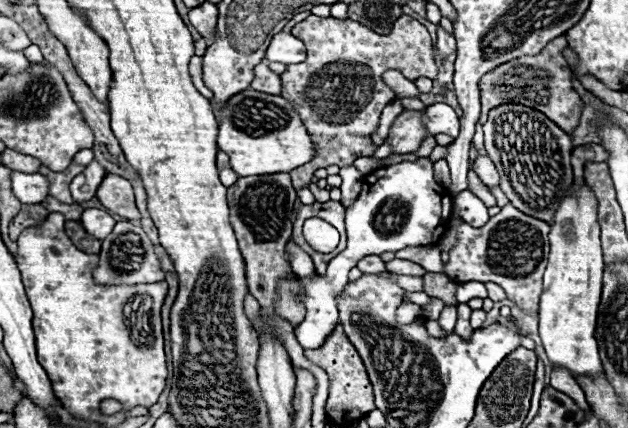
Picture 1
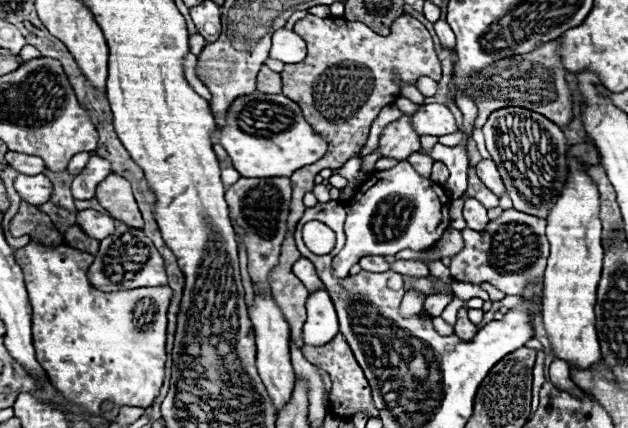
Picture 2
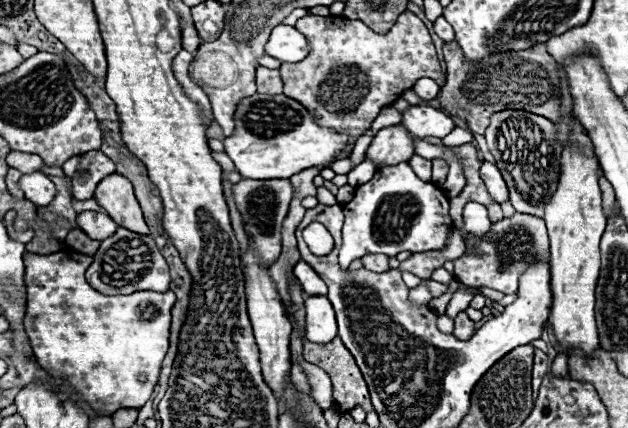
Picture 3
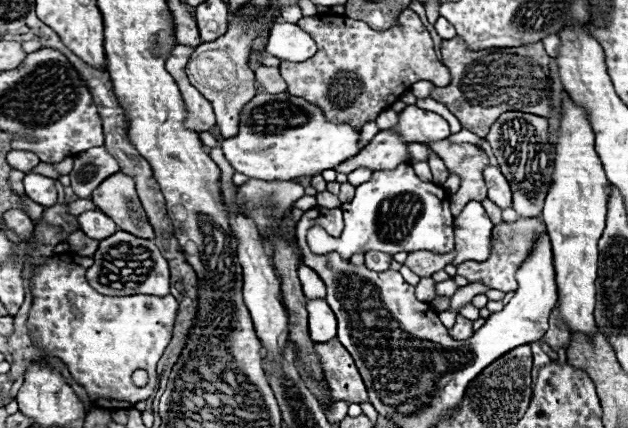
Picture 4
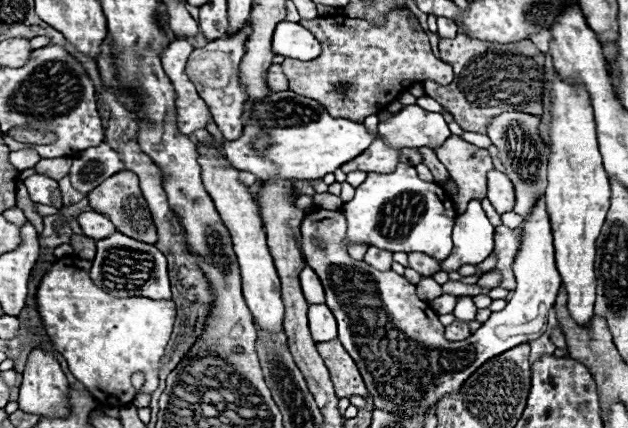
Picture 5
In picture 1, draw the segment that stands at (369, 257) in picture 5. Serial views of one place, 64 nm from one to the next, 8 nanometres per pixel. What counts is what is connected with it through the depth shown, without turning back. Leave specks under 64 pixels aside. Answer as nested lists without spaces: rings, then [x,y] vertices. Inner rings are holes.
[[[366,256],[358,262],[358,268],[364,272],[364,274],[378,274],[378,272],[384,272],[384,262],[380,260],[380,256]]]

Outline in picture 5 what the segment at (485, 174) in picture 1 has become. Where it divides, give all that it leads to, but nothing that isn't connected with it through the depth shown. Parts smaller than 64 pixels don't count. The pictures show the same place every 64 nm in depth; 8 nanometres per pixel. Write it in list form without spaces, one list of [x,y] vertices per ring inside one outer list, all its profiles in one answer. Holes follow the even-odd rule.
[[[498,170],[488,172],[488,200],[498,214],[504,214],[514,208],[514,186],[506,174]]]

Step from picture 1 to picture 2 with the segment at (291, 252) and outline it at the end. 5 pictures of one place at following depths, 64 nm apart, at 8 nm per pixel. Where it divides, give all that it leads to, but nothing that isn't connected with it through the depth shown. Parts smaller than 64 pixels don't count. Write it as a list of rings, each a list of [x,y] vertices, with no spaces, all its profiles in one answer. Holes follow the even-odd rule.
[[[300,258],[298,262],[294,262],[292,272],[294,272],[302,282],[304,282],[304,286],[306,286],[308,290],[318,290],[320,286],[324,286],[322,280],[320,280],[318,274],[316,274],[312,262],[310,262],[308,258]]]

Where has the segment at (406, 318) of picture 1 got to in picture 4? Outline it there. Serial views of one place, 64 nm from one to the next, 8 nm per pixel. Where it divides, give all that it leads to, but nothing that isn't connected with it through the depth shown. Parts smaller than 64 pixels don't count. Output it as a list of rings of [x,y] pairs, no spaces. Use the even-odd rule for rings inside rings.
[[[422,278],[420,284],[416,286],[416,298],[420,302],[432,302],[436,298],[436,292],[434,292],[434,280],[432,278]]]

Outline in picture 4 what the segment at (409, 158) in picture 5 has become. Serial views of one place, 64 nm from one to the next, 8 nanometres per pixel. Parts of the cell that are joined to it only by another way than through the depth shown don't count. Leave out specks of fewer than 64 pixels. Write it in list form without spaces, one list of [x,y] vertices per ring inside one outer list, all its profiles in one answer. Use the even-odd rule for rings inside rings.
[[[410,144],[410,162],[414,160],[428,160],[430,156],[430,148],[428,144]]]

